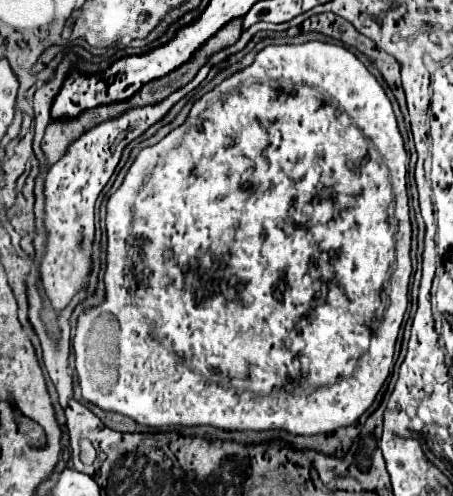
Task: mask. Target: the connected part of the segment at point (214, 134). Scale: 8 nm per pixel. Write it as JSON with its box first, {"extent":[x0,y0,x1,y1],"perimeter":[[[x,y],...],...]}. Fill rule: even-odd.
{"extent":[73,40,413,434],"perimeter":[[[311,40],[305,44],[281,44],[281,46],[265,46],[263,50],[257,52],[255,62],[241,72],[235,72],[233,76],[225,78],[219,86],[215,86],[211,92],[203,94],[201,98],[195,100],[187,120],[171,130],[161,142],[155,146],[143,148],[135,162],[131,164],[123,184],[109,196],[107,200],[107,268],[105,268],[105,298],[97,306],[85,308],[83,314],[77,318],[75,326],[75,336],[73,336],[73,352],[75,352],[75,372],[81,388],[83,400],[109,410],[117,412],[121,416],[127,416],[139,424],[145,426],[165,426],[165,428],[177,428],[177,426],[215,426],[221,430],[253,430],[253,432],[263,432],[263,430],[285,430],[289,434],[327,434],[343,426],[351,426],[359,420],[361,414],[367,412],[367,408],[373,404],[375,396],[379,394],[381,386],[391,374],[393,368],[393,350],[395,350],[395,340],[399,334],[399,326],[403,322],[403,314],[407,310],[407,286],[409,278],[413,273],[411,256],[412,227],[409,222],[409,206],[407,206],[407,164],[409,164],[409,154],[405,150],[397,118],[393,114],[391,102],[377,82],[377,78],[365,68],[365,64],[347,48],[331,44],[331,42],[321,42],[321,40]]]}

